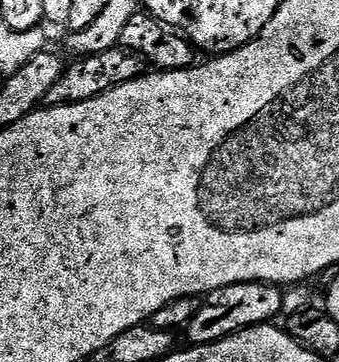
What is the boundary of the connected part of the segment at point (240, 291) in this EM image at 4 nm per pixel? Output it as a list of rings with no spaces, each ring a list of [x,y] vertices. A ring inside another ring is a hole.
[[[265,281],[233,283],[229,287],[214,289],[212,293],[208,293],[202,298],[197,315],[193,315],[193,319],[189,319],[189,323],[185,326],[186,344],[188,346],[208,345],[214,341],[220,341],[223,337],[233,335],[238,329],[248,329],[254,325],[265,325],[274,322],[276,320],[275,316],[283,309],[283,293],[284,290],[280,286],[268,285]]]

